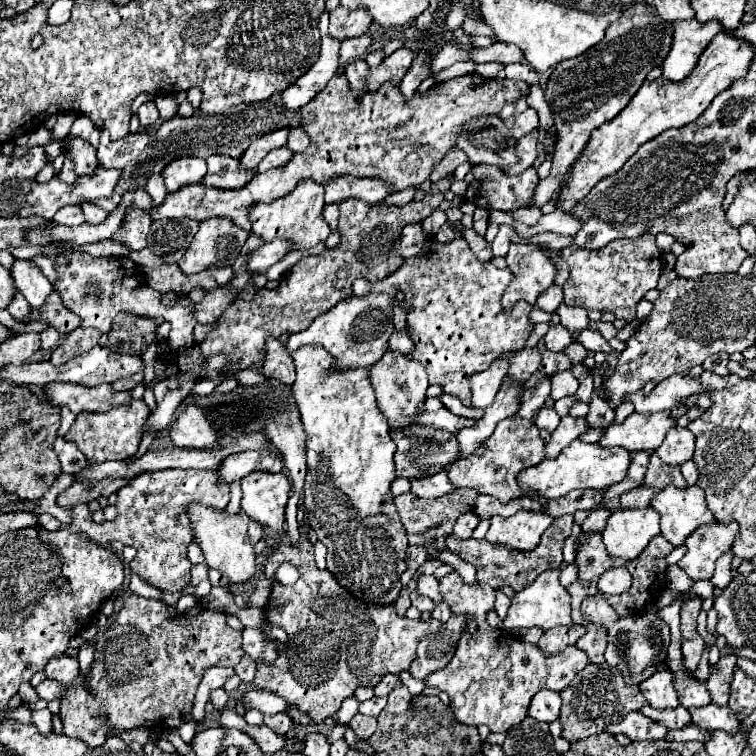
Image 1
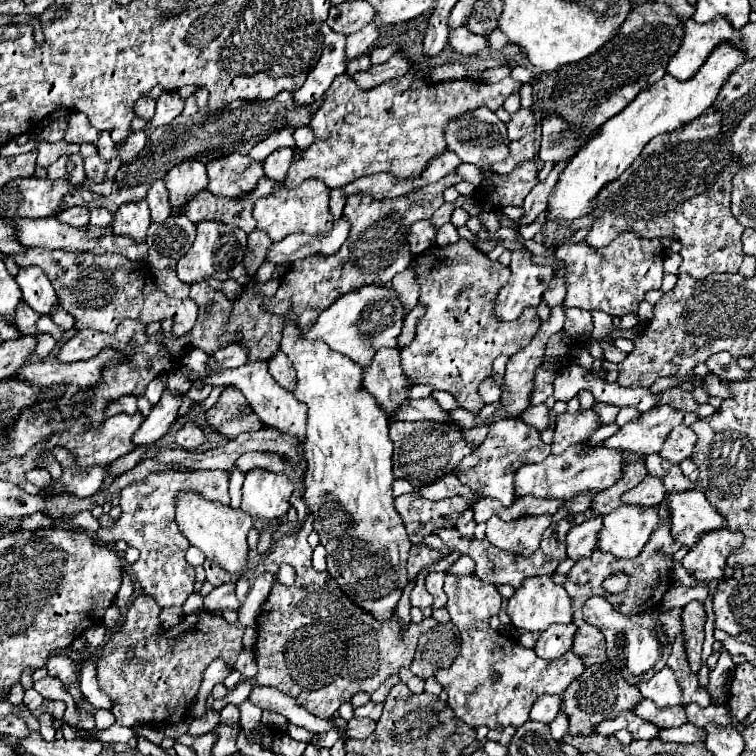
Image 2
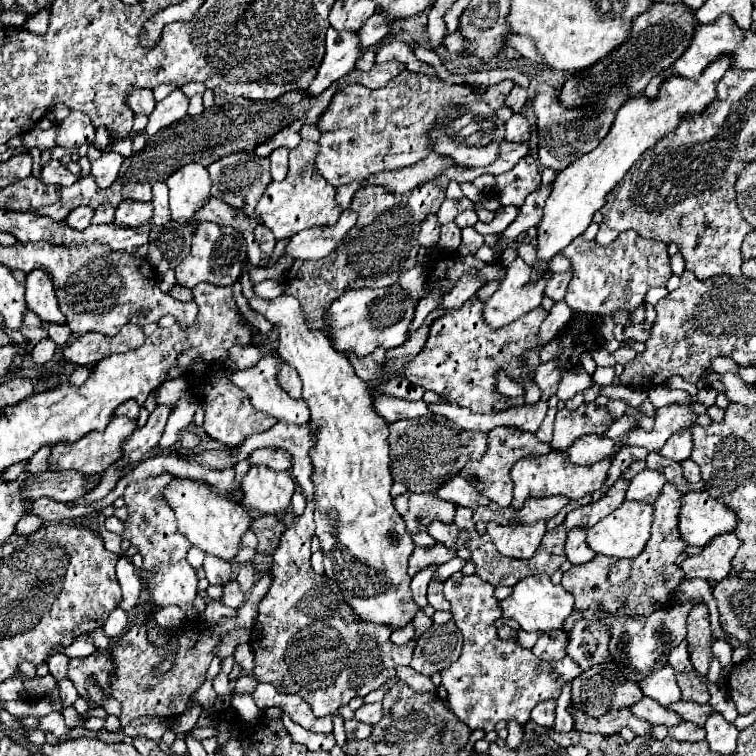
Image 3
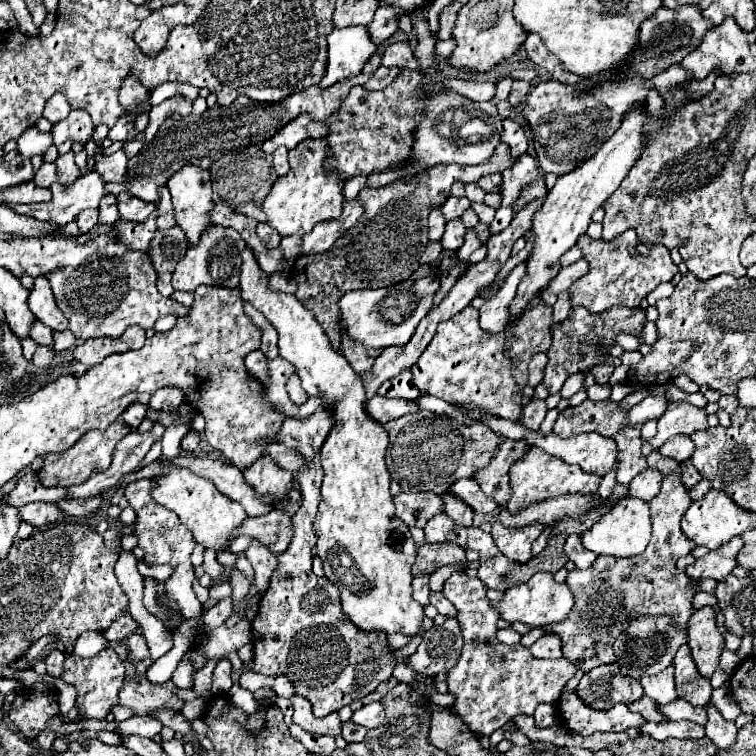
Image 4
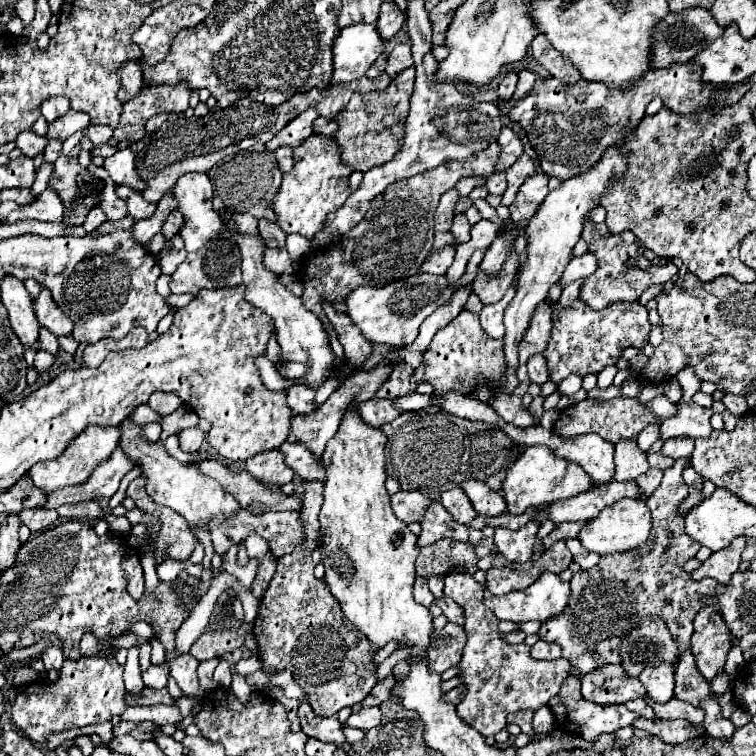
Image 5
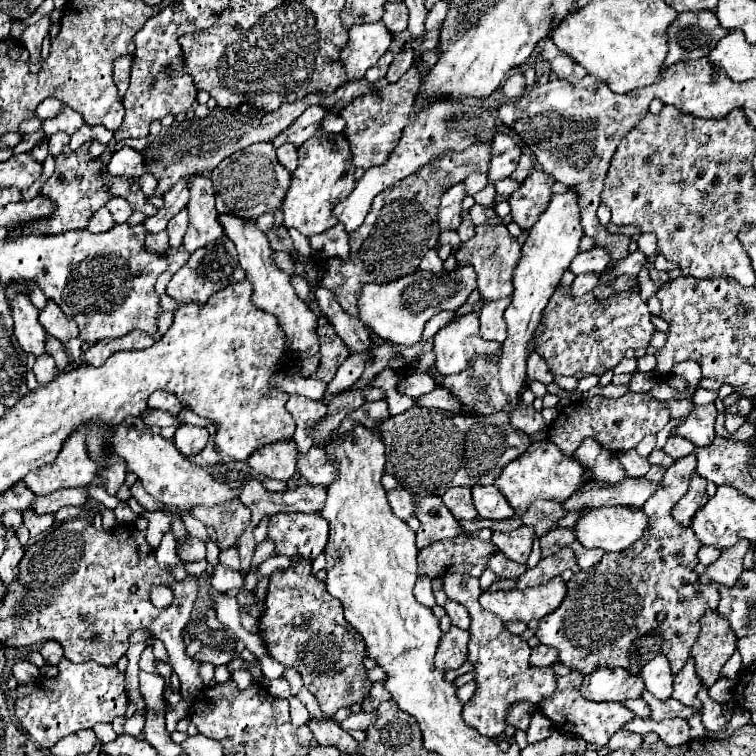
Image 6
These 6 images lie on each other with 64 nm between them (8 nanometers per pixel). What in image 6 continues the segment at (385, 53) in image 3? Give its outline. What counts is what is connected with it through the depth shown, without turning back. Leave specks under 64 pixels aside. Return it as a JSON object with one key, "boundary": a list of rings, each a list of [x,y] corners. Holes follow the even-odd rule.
{"boundary":[[[402,48],[402,50],[394,56],[394,62],[392,62],[390,68],[388,68],[388,74],[386,74],[388,82],[394,84],[394,82],[396,82],[412,64],[414,64],[414,52]]]}

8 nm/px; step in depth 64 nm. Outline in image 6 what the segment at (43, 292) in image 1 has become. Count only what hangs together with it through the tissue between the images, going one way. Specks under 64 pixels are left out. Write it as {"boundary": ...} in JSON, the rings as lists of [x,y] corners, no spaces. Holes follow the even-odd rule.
{"boundary":[[[48,300],[48,306],[40,312],[40,324],[50,336],[58,338],[62,344],[78,336],[78,324],[70,320],[70,316],[66,316],[52,300]]]}

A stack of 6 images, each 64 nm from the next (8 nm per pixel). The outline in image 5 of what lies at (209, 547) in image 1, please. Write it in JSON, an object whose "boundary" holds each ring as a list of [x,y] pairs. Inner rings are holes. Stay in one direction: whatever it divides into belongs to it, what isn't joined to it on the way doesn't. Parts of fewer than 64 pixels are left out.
{"boundary":[[[126,418],[120,424],[122,436],[118,446],[124,448],[126,456],[140,466],[142,476],[146,478],[146,492],[154,498],[156,504],[162,506],[170,506],[172,510],[176,510],[180,516],[186,518],[186,522],[196,524],[198,528],[208,528],[208,520],[216,514],[224,514],[226,518],[232,518],[238,510],[238,502],[236,498],[226,492],[222,488],[222,484],[218,484],[214,478],[202,474],[196,466],[192,464],[182,464],[176,458],[172,458],[162,442],[150,442],[144,438],[142,434],[142,426],[134,424],[130,418]]]}

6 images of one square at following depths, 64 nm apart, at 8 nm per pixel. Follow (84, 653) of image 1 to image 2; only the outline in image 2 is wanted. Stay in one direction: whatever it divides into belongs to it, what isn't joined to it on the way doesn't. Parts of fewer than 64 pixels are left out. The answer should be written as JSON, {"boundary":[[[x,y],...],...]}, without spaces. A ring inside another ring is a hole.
{"boundary":[[[88,654],[82,660],[82,678],[80,678],[80,690],[86,696],[86,700],[94,706],[94,708],[102,708],[102,710],[110,710],[112,708],[112,700],[110,696],[106,696],[96,680],[96,658],[92,654]]]}

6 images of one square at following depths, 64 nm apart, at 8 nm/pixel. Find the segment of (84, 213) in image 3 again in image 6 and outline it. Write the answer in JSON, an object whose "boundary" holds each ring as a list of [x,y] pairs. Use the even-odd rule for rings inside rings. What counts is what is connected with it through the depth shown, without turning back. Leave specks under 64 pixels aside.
{"boundary":[[[100,208],[100,210],[92,216],[92,220],[90,220],[90,224],[88,224],[88,230],[90,230],[90,232],[108,232],[114,224],[116,224],[116,222],[114,222],[114,218],[110,216],[110,212],[108,212],[106,208]]]}

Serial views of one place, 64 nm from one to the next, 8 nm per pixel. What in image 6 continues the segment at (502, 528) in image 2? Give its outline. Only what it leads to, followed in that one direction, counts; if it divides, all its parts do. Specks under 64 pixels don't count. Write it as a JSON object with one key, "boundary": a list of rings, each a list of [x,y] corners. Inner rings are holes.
{"boundary":[[[520,526],[512,532],[494,532],[492,542],[500,548],[504,556],[518,564],[526,564],[530,552],[532,552],[532,542],[534,542],[534,528],[530,526]]]}

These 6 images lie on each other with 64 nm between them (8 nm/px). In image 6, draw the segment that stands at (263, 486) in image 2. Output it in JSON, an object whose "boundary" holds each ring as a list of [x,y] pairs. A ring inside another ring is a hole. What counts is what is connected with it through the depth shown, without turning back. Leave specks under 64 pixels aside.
{"boundary":[[[294,440],[264,444],[262,448],[256,448],[246,462],[256,476],[274,478],[274,480],[290,480],[296,472],[298,448]]]}

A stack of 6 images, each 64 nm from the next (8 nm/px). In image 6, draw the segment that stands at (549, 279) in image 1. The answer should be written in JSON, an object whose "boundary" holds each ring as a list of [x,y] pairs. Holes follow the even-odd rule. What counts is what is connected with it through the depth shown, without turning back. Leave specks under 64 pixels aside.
{"boundary":[[[496,300],[496,302],[486,302],[482,312],[480,312],[480,336],[484,340],[492,342],[504,342],[506,340],[506,324],[504,324],[504,310],[510,300]]]}

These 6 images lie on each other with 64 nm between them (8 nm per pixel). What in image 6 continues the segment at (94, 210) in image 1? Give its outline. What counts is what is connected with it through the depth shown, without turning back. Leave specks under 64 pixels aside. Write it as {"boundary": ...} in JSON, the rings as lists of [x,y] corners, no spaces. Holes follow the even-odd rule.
{"boundary":[[[112,198],[112,200],[106,204],[106,208],[112,212],[112,216],[114,216],[114,220],[116,220],[118,224],[126,222],[126,220],[132,216],[132,212],[134,212],[126,198]]]}

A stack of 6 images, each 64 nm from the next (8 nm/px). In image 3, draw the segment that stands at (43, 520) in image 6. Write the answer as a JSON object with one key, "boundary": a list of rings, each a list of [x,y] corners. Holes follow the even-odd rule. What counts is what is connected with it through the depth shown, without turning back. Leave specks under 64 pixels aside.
{"boundary":[[[38,498],[32,502],[28,514],[34,514],[44,520],[44,524],[54,522],[54,520],[68,520],[72,518],[72,508],[68,504],[50,500],[50,498]]]}

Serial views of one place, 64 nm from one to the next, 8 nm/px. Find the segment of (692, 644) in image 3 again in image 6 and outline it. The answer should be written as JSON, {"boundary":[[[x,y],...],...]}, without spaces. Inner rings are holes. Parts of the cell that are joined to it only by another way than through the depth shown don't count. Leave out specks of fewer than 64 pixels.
{"boundary":[[[706,612],[700,620],[702,630],[698,644],[692,646],[692,658],[696,662],[696,674],[702,686],[710,688],[720,676],[728,658],[736,650],[736,636],[718,612]]]}

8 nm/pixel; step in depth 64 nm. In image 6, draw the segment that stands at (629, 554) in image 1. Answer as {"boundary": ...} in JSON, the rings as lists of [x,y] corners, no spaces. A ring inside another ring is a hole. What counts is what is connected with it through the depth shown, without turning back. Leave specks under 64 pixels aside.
{"boundary":[[[598,508],[590,516],[580,516],[574,524],[574,536],[584,548],[602,548],[604,552],[622,552],[638,540],[648,524],[642,510]]]}

